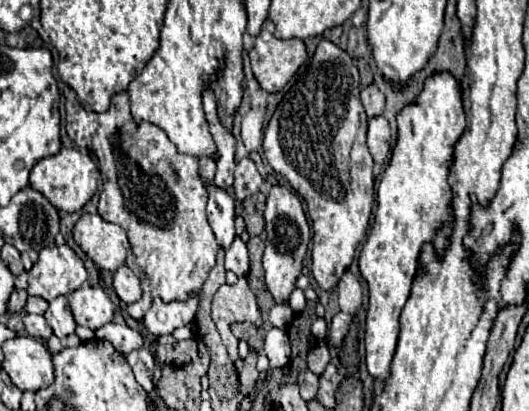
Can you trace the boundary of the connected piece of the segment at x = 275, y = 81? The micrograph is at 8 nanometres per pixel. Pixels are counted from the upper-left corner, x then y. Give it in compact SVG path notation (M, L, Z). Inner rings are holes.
M267 18L255 38L255 46L251 48L249 58L261 88L267 92L279 92L307 60L307 50L299 38L275 38L273 22Z

